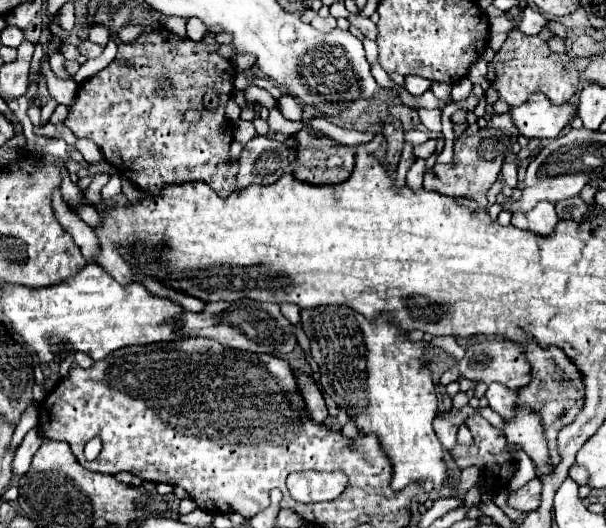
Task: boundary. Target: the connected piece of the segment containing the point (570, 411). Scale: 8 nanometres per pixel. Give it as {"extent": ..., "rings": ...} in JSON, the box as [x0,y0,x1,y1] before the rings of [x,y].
{"extent":[518,342,584,464],"rings":[[[528,342],[522,346],[526,350],[526,358],[532,366],[532,382],[524,388],[520,388],[518,402],[520,404],[530,404],[534,410],[542,414],[546,436],[548,436],[548,448],[552,456],[552,464],[560,462],[560,454],[556,448],[556,438],[562,426],[572,424],[572,420],[580,414],[584,406],[584,384],[580,378],[578,368],[564,356],[560,348],[540,348],[536,342]]]}

